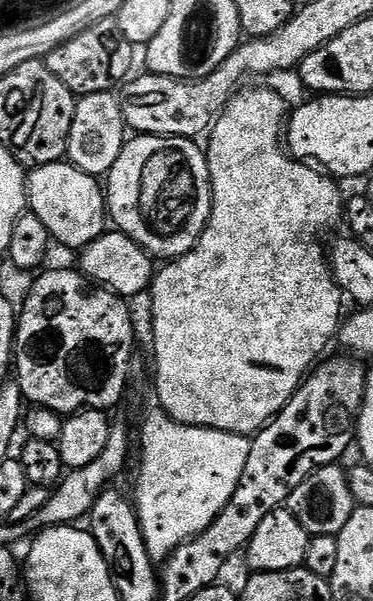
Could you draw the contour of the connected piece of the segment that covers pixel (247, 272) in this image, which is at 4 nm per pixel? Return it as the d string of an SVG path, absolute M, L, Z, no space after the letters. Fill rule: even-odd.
M250 88L239 91L218 119L210 125L208 139L204 144L206 165L210 175L210 217L202 237L188 253L163 263L148 289L150 316L154 319L154 392L158 395L157 407L170 415L177 424L197 428L215 428L221 432L235 432L237 436L249 437L266 427L280 409L290 401L292 394L303 383L304 377L315 367L318 355L329 346L340 331L343 319L343 293L334 283L324 248L314 241L314 236L334 228L344 216L344 195L327 173L309 163L294 159L284 147L284 125L288 119L288 107L274 92L266 88Z

